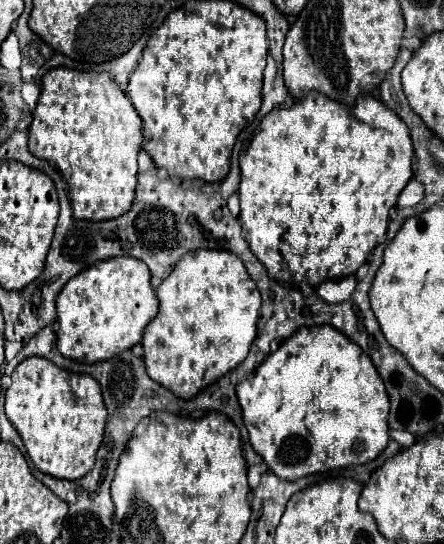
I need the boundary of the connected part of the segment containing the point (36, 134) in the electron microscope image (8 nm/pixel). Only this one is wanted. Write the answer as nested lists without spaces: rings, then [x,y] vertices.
[[[51,69],[45,77],[43,77],[43,85],[41,85],[41,97],[37,101],[37,107],[33,111],[33,123],[29,127],[29,151],[39,157],[49,161],[51,165],[55,165],[63,179],[67,181],[69,187],[69,199],[71,199],[71,207],[73,207],[73,219],[83,219],[83,221],[105,221],[105,219],[115,219],[121,213],[127,213],[131,209],[131,203],[135,199],[135,181],[137,181],[137,153],[141,149],[141,119],[135,113],[129,97],[119,89],[119,85],[109,77],[109,73],[91,73],[91,71],[75,71],[75,69]]]

